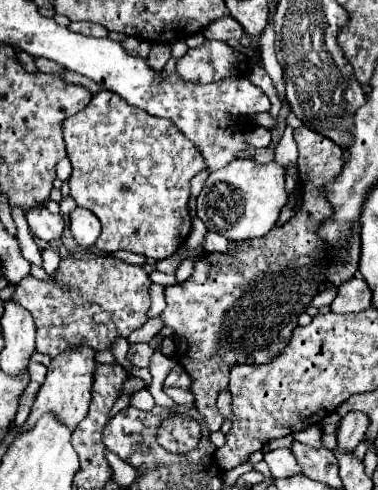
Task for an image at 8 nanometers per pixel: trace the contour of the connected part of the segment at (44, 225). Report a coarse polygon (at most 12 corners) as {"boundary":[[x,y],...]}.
{"boundary":[[43,205],[27,211],[31,233],[43,241],[63,233],[63,217]]}

